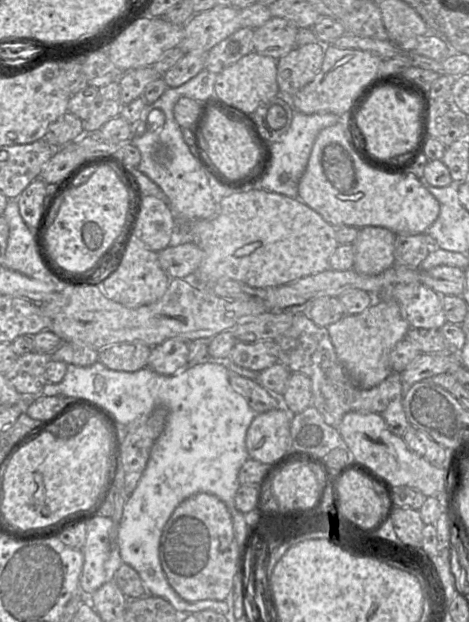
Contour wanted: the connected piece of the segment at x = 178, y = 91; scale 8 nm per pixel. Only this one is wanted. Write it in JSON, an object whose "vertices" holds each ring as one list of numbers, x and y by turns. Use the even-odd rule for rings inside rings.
{"vertices":[[204,68,183,85,168,87,154,103,146,105,139,121,134,125,134,136,130,142,141,153,141,161,137,169,147,175,165,193,168,204,176,215,177,229,179,223,209,219,218,211,218,190,194,158,184,140,182,128,174,117,174,106,181,97,197,100,202,105,213,99,216,76,217,74],[155,109,164,113,165,123,161,129,150,130,148,116]]}

